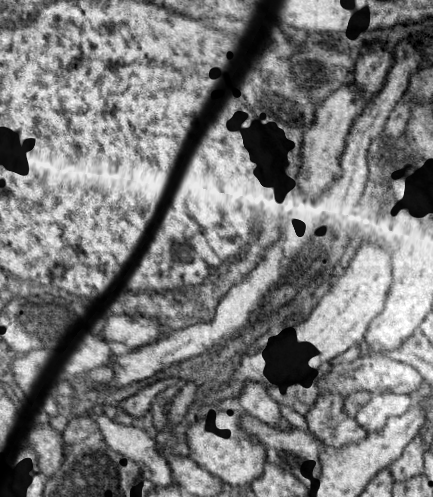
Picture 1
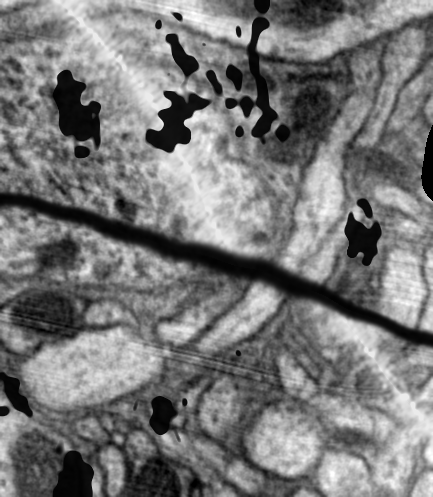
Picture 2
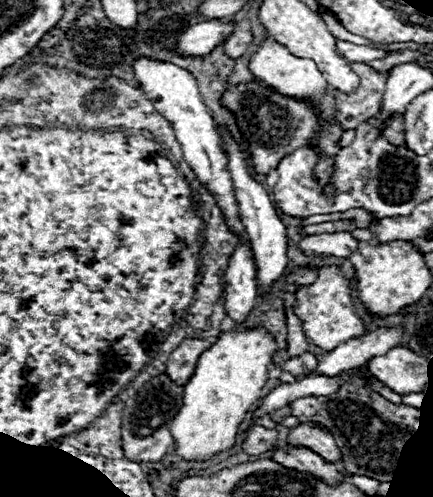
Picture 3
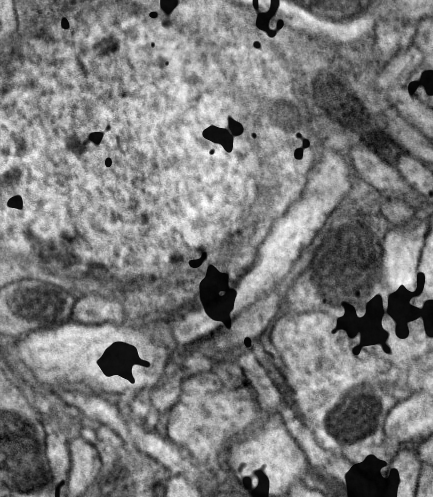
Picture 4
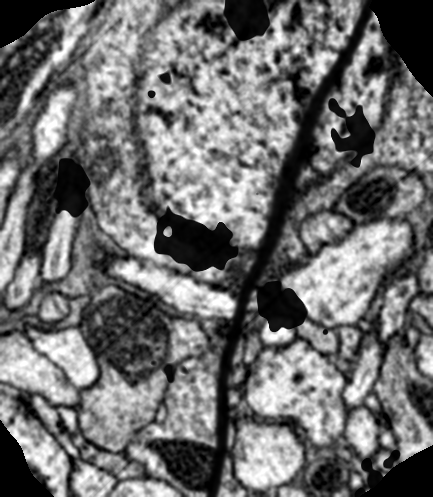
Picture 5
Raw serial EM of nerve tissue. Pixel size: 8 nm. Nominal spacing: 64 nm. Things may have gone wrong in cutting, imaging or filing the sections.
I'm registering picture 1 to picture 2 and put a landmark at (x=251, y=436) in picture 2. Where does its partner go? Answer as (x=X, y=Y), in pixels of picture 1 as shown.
(x=202, y=438)

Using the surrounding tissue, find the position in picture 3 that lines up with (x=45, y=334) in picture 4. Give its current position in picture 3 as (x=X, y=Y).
(x=182, y=414)

